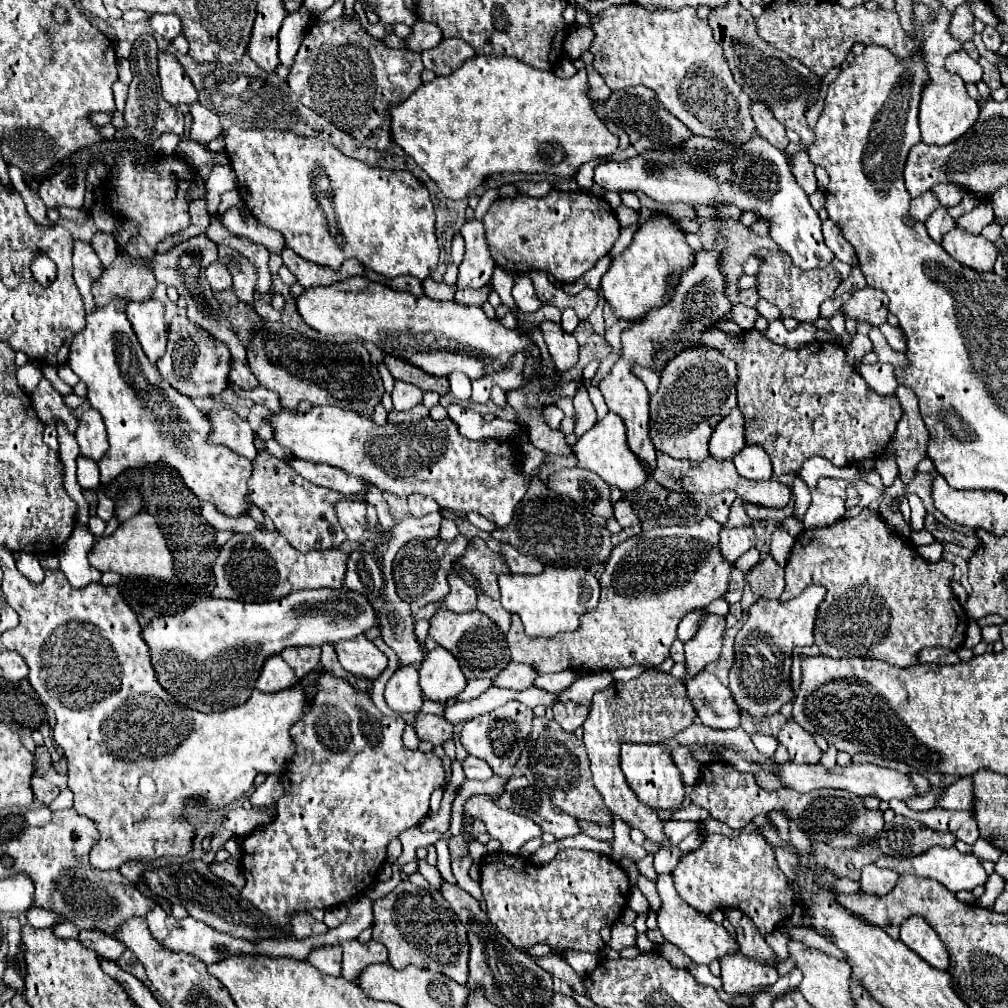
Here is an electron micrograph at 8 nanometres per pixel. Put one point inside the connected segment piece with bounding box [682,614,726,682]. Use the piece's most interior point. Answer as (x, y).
(705, 647)

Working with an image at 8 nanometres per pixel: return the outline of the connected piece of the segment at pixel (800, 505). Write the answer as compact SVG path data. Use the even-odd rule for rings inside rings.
M796 474L794 484L792 484L792 492L794 492L794 516L803 520L806 511L810 506L810 490L806 486L806 482Z

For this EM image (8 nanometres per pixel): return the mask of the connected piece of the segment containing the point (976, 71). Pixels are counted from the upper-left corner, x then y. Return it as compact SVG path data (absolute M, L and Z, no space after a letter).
M964 50L954 52L946 60L948 72L956 72L966 82L978 82L982 78L982 68L978 62L974 62Z

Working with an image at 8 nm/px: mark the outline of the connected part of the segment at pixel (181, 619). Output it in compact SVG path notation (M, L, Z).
M318 588L318 590L300 590L284 596L280 600L264 604L248 604L242 600L220 600L220 598L197 597L184 612L176 616L154 618L144 630L142 636L150 646L152 664L158 676L158 682L184 706L200 712L224 712L236 708L248 700L254 690L254 682L260 674L262 664L268 656L280 654L288 646L322 646L336 644L340 640L352 640L366 630L378 626L376 610L360 592L348 588Z

